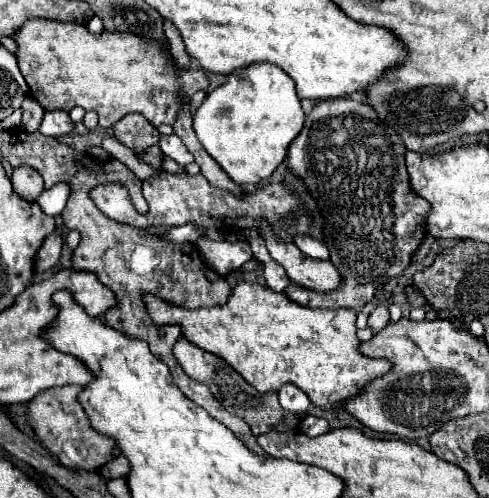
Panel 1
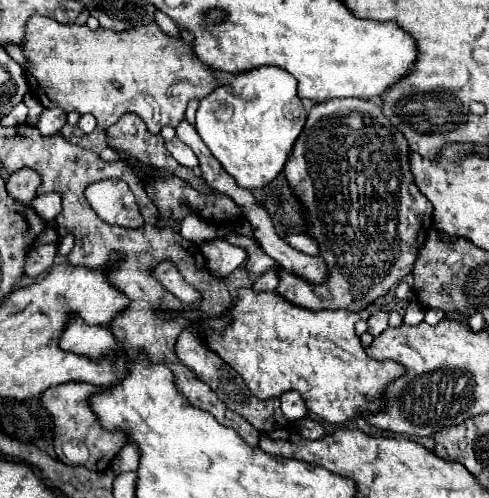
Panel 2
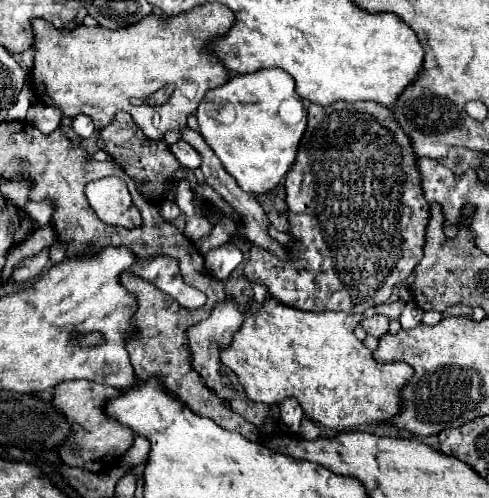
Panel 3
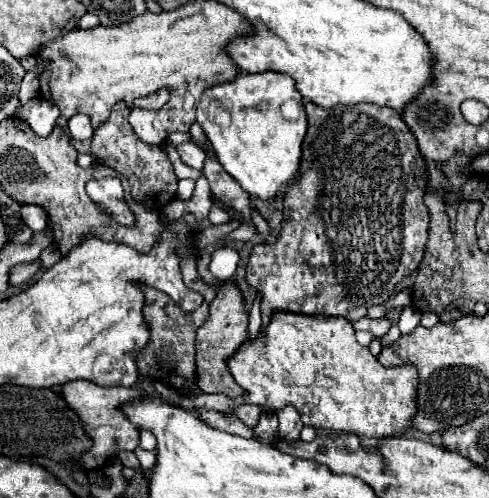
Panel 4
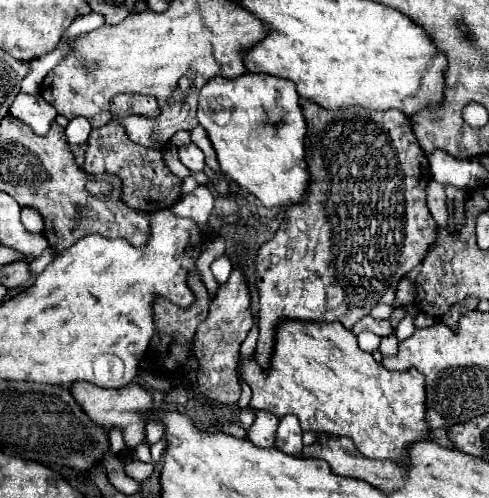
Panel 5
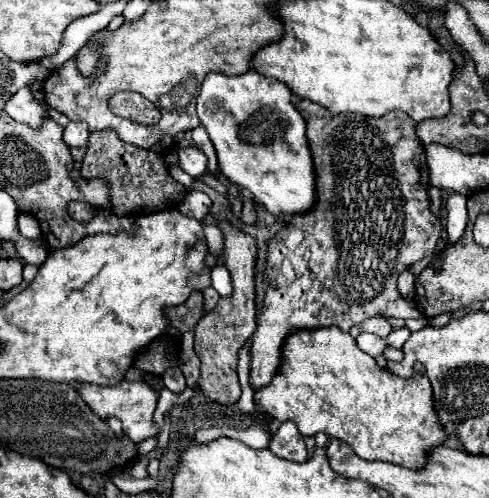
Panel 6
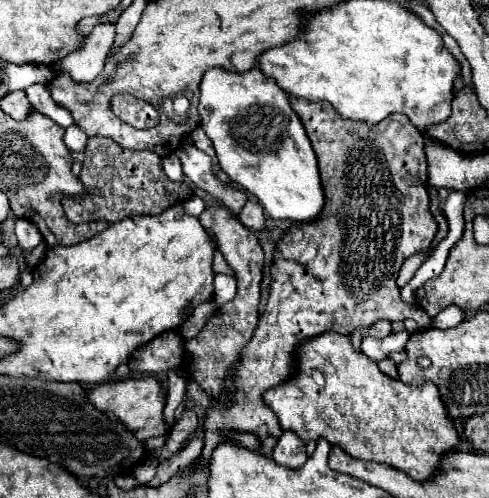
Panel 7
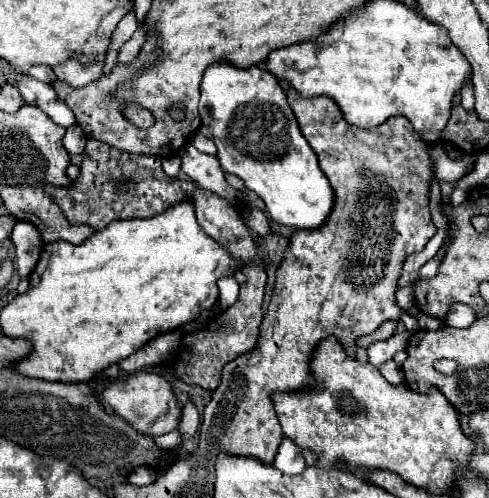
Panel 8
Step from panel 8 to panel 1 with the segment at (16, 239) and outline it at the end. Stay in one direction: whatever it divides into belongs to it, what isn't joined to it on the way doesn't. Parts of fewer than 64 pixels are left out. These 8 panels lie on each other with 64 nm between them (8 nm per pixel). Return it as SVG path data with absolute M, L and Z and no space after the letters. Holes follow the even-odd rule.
M58 184L58 186L52 186L50 190L44 190L38 198L36 198L36 204L42 208L44 214L48 216L58 216L62 210L64 210L64 204L66 204L66 196L68 196L70 188L68 184Z

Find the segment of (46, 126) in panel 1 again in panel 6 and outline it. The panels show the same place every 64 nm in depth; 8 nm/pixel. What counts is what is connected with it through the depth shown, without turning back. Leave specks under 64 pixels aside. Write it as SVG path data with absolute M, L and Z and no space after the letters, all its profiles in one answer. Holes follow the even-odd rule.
M20 88L20 92L16 92L4 106L4 112L8 116L12 116L14 120L18 122L24 122L24 124L32 124L34 128L38 128L44 118L48 116L46 110L34 100L32 92L28 88Z

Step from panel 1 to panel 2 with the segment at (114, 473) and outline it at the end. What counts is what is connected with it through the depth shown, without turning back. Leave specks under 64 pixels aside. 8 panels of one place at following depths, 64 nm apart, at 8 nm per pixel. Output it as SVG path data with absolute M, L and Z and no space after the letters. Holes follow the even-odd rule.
M128 442L120 454L112 460L112 470L116 474L122 474L122 472L130 472L130 470L136 470L138 468L138 462L140 462L140 448L136 442Z

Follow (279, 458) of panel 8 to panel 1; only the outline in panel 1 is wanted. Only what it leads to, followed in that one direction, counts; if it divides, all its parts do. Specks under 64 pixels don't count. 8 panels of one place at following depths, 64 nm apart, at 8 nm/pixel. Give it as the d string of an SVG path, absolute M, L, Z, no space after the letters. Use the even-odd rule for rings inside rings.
M286 384L284 388L280 388L278 396L280 396L282 408L288 410L288 412L294 412L294 414L306 412L308 406L310 406L310 400L308 400L308 398L300 392L300 388L296 388L294 384Z

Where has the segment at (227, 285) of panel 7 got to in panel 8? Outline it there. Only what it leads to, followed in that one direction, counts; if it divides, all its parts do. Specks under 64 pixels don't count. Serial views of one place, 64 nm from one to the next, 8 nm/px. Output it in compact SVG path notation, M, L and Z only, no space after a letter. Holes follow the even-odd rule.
M224 278L224 280L220 280L220 284L218 284L218 288L220 288L220 296L218 296L218 308L220 310L228 310L234 302L236 302L236 298L238 298L238 282L234 280L234 278Z

